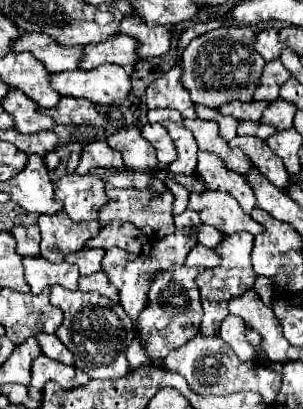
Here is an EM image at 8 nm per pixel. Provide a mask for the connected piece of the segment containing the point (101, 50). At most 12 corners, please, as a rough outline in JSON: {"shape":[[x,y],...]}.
{"shape":[[117,34],[85,46],[79,68],[135,66],[137,40]]}

